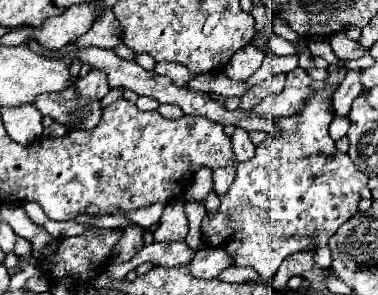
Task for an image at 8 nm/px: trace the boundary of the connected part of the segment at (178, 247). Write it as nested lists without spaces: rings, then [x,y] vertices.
[[[176,241],[176,243],[152,243],[152,245],[144,245],[138,255],[122,265],[116,265],[116,269],[108,269],[108,275],[114,279],[124,279],[128,271],[136,269],[138,265],[150,261],[154,265],[160,267],[174,267],[174,265],[188,265],[192,263],[192,255],[196,251],[190,249],[184,241]]]

